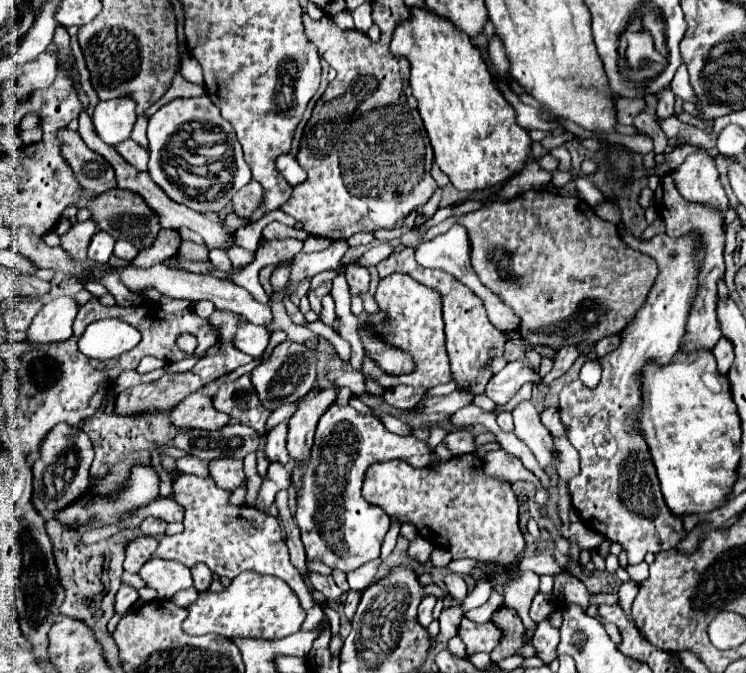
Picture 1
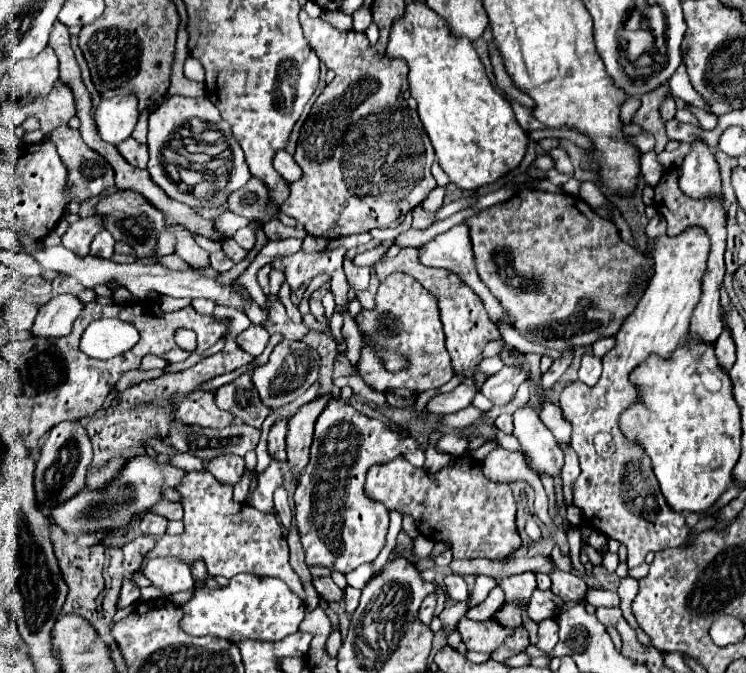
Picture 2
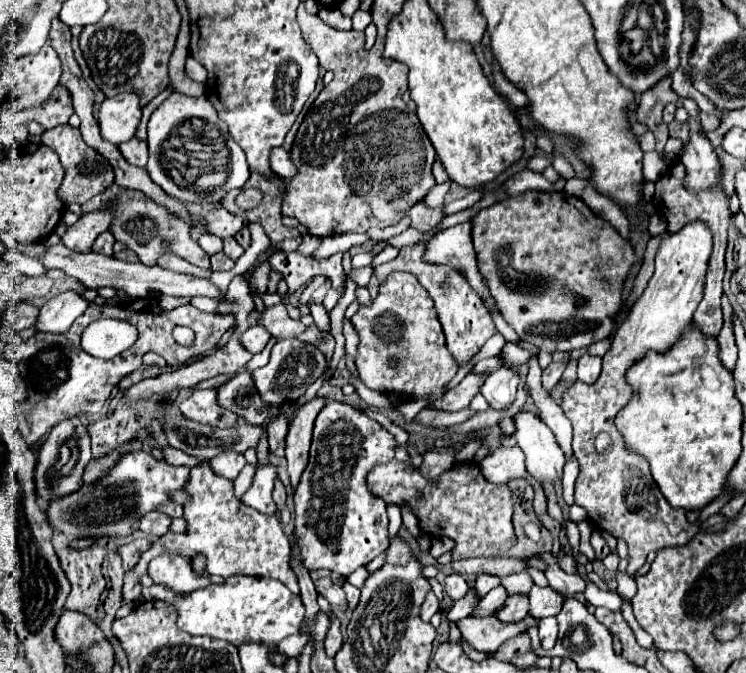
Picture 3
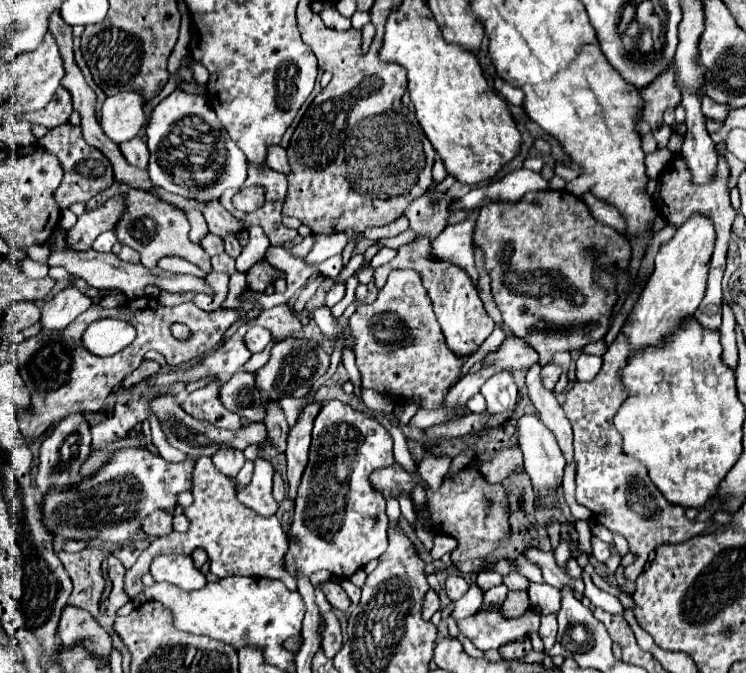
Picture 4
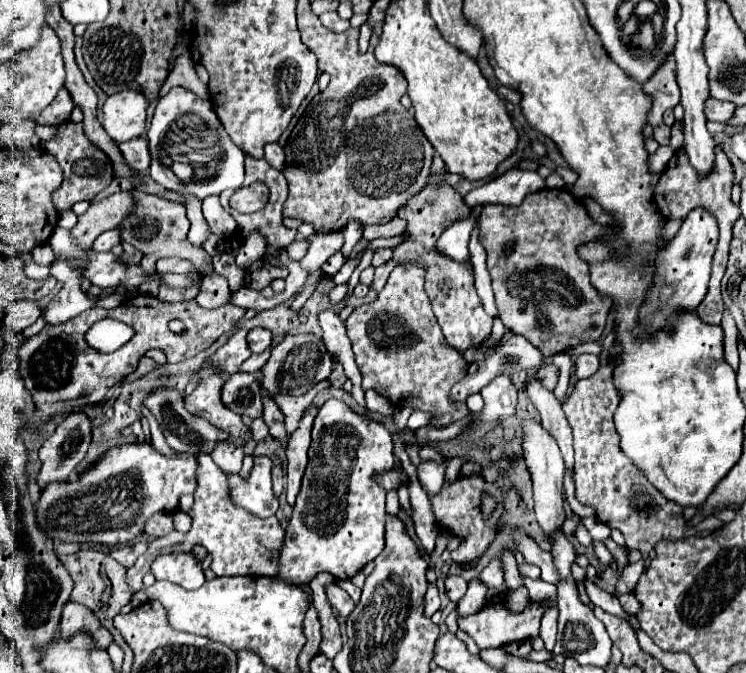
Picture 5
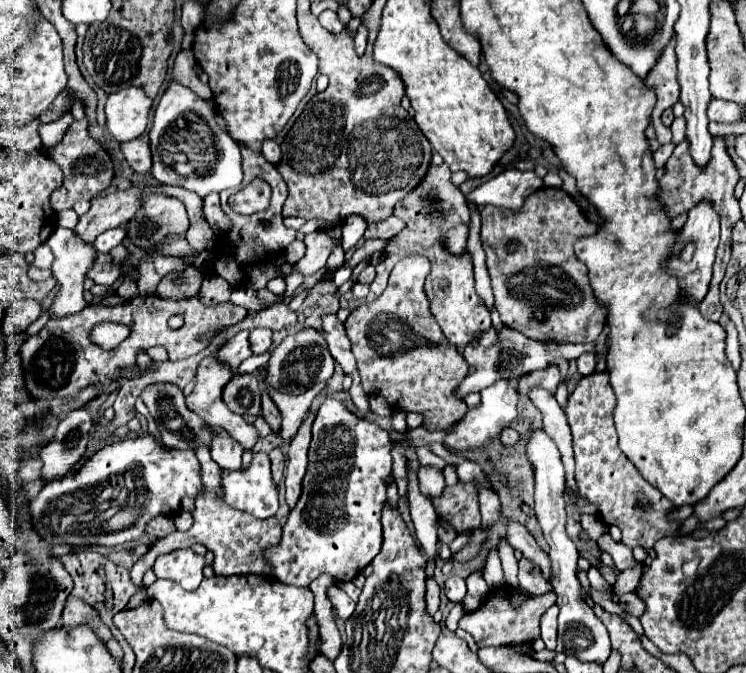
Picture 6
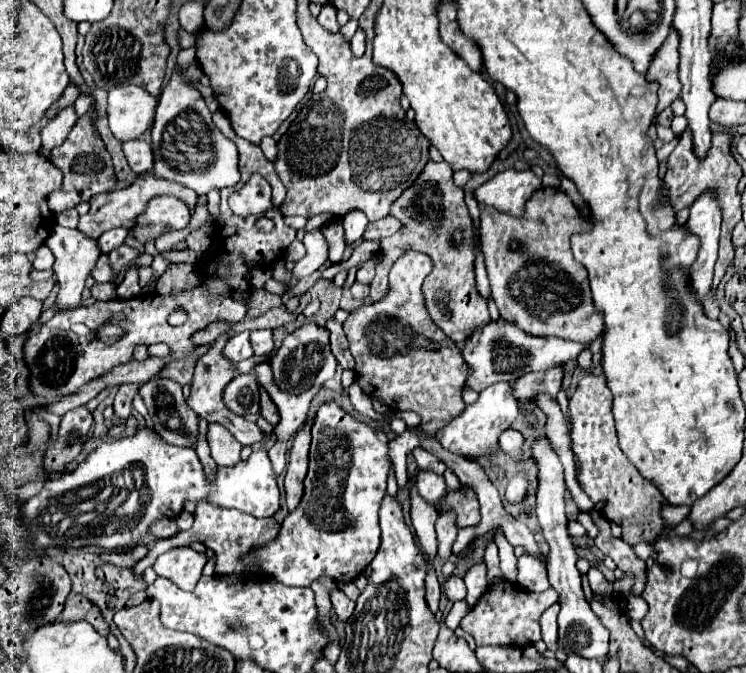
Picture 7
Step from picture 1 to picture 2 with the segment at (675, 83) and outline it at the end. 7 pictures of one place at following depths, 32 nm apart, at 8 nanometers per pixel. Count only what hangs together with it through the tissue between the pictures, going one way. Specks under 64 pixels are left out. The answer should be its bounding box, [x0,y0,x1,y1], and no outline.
[670,64,710,110]

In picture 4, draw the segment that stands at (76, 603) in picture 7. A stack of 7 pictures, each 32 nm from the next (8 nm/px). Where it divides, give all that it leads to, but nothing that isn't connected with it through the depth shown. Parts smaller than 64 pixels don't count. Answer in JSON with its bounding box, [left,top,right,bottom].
[58,606,112,656]

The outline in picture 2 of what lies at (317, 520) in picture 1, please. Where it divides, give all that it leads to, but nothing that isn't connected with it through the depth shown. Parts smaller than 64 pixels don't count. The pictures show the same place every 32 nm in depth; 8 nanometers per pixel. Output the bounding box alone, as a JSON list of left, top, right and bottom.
[294,402,424,574]

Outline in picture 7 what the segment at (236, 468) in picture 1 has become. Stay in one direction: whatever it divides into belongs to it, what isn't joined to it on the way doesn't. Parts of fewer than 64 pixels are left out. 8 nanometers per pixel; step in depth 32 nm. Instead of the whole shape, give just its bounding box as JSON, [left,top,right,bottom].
[208,424,242,466]

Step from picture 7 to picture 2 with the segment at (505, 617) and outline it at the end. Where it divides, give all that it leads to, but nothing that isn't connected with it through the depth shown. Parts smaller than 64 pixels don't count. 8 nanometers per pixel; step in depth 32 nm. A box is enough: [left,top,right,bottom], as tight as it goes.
[458,618,516,654]

